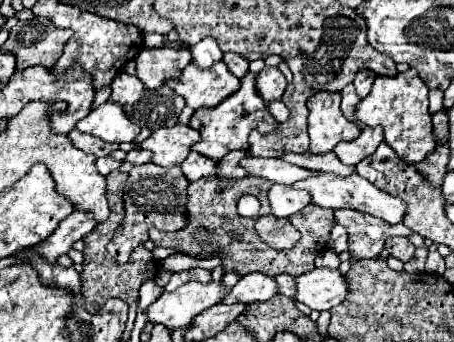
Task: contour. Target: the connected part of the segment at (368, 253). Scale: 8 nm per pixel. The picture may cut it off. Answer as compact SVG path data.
M339 209L335 211L335 223L343 225L349 233L349 255L351 261L359 259L375 259L379 257L385 241L389 235L405 235L409 237L411 231L403 223L383 223L373 215L361 215L361 211Z

